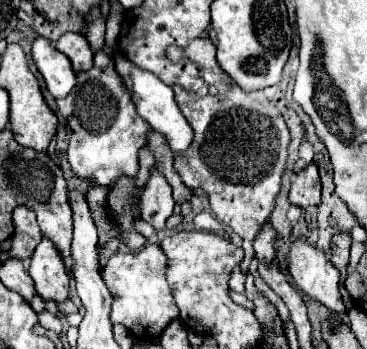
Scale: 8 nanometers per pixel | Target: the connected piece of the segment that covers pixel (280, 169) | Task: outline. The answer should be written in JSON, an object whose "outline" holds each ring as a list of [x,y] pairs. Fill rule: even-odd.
{"outline":[[[208,37],[190,41],[186,49],[169,46],[166,57],[170,61],[190,59],[200,71],[214,71],[212,79],[206,79],[198,93],[174,87],[176,103],[184,113],[186,121],[194,129],[194,139],[184,155],[176,161],[176,171],[182,183],[190,189],[204,189],[210,197],[216,219],[226,223],[234,233],[242,237],[242,271],[254,257],[252,241],[260,231],[262,223],[274,209],[276,195],[280,191],[280,179],[286,169],[286,149],[290,143],[290,131],[276,109],[276,105],[264,95],[264,91],[242,91],[218,65],[216,47]]]}

